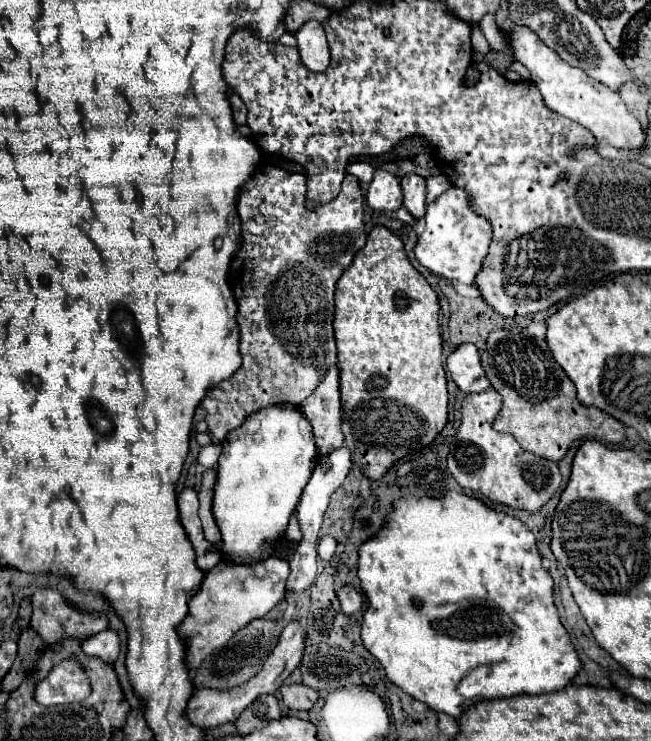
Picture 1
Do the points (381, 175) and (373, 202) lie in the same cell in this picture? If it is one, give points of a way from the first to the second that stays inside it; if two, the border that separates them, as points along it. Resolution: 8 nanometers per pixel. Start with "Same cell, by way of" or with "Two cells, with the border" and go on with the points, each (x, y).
Same cell, by way of (381, 196)

